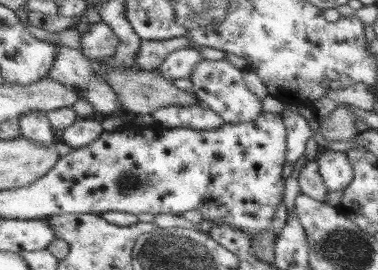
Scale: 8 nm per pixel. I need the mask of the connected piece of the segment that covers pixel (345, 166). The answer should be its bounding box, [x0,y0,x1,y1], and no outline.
[315,149,354,192]

